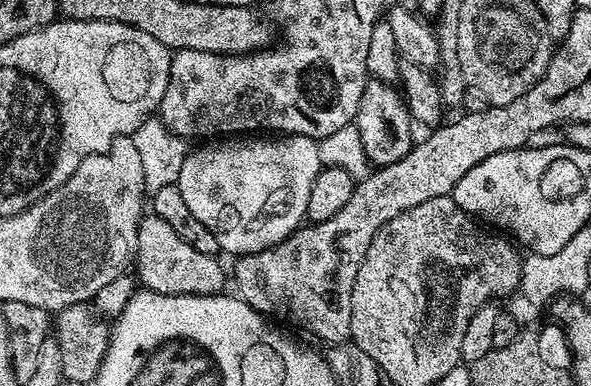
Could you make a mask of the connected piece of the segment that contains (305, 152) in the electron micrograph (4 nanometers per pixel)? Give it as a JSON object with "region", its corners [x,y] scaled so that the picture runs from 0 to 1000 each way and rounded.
{"region":[[[491,350],[474,352],[472,365],[425,365],[431,360],[411,360],[406,376],[364,376],[371,370],[350,370],[345,386],[325,383],[318,394],[313,422],[306,422],[306,453],[301,464],[303,492],[313,513],[313,526],[320,534],[320,547],[327,547],[332,567],[340,567],[340,578],[347,578],[347,588],[354,588],[354,598],[360,598],[360,619],[367,619],[372,648],[379,658],[403,661],[406,655],[426,655],[428,650],[442,650],[462,640],[469,630],[475,630],[484,614],[514,580],[519,539],[523,536],[523,495],[530,495],[530,464],[536,464],[541,443],[540,425],[540,378],[535,358],[518,355],[516,350]]]}

